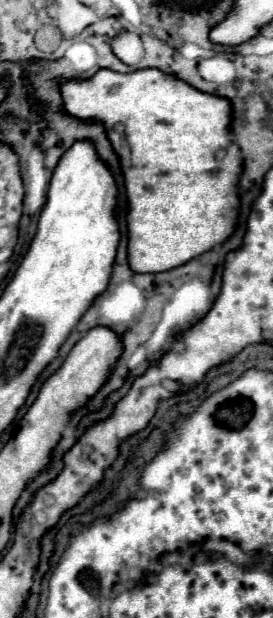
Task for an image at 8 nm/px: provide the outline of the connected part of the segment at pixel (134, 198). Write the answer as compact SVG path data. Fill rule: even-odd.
M98 70L90 80L68 80L62 84L62 96L64 96L64 110L76 118L84 118L84 120L100 120L104 122L108 139L110 140L116 155L125 142L132 150L132 166L123 167L121 169L126 176L126 194L128 194L128 262L130 268L134 272L168 272L172 268L178 268L186 262L190 262L192 258L212 250L214 246L222 244L224 240L228 240L238 224L238 216L240 216L240 198L238 198L238 178L242 174L242 154L238 144L232 138L232 104L228 98L216 96L216 94L206 94L200 92L196 88L192 88L188 82L176 78L176 76L168 76L160 70L136 70L130 74L118 74L114 70ZM116 125L122 125L123 133L115 129ZM218 152L224 152L222 158L218 158Z

